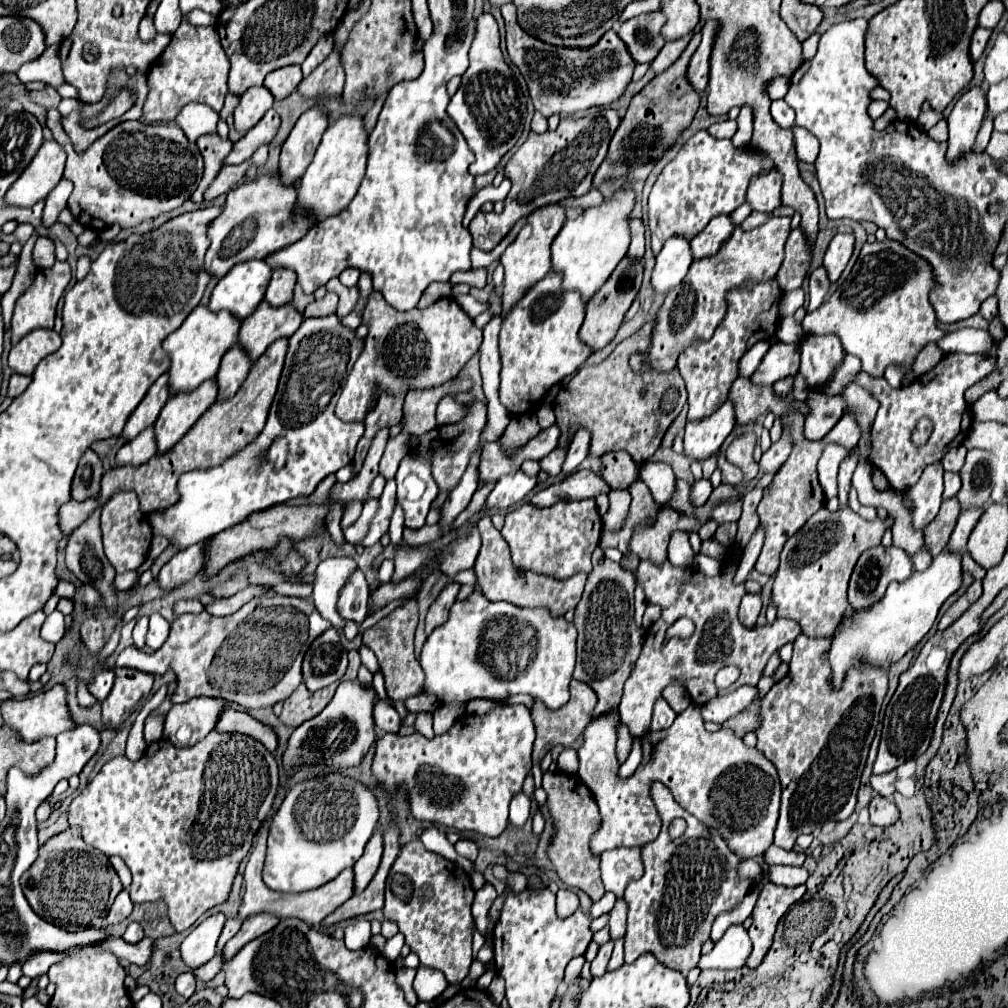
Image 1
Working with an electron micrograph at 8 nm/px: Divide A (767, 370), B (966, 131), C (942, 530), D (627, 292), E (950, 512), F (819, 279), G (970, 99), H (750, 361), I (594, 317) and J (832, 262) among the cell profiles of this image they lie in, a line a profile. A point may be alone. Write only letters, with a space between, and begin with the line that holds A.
A
B G
C E
D I
F
H
J

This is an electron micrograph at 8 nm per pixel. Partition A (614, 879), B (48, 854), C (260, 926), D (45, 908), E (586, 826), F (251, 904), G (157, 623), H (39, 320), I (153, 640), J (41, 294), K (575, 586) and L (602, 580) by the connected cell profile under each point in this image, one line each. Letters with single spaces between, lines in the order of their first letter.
A
B D
C
E
F
G I
H J
K
L

